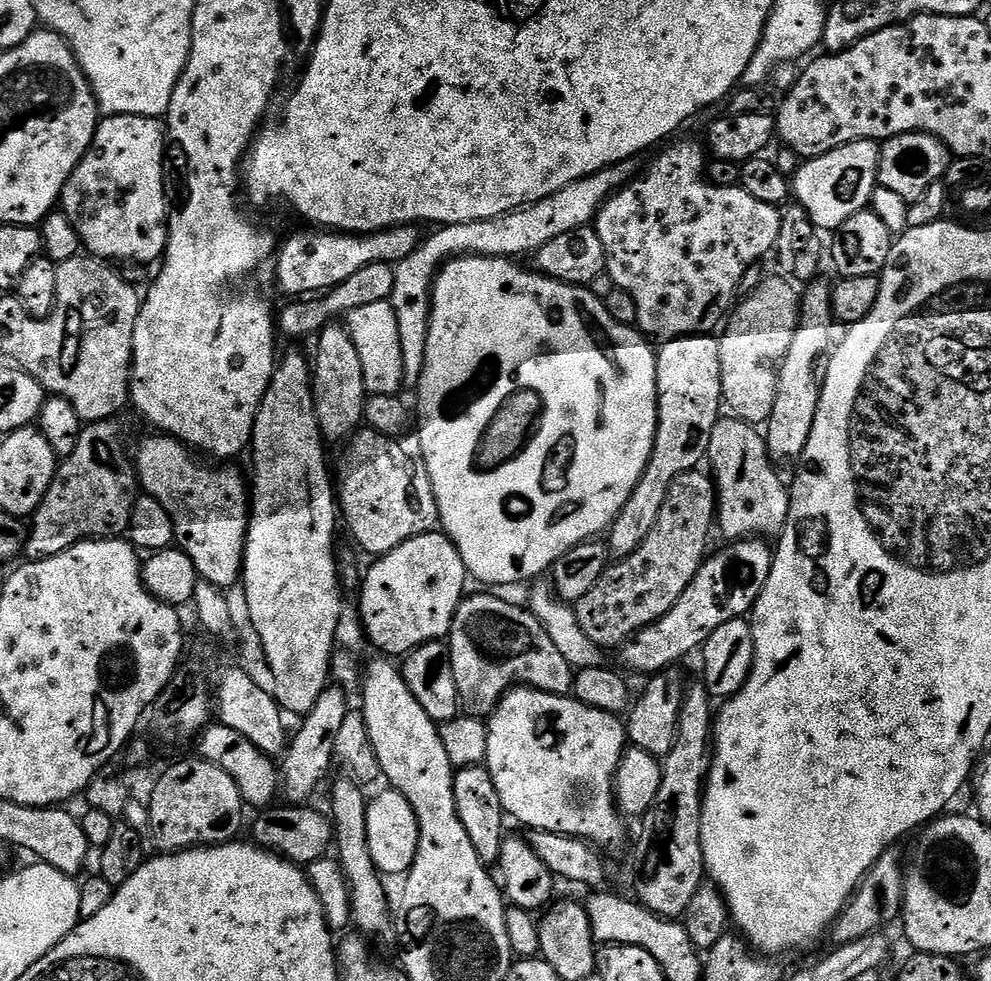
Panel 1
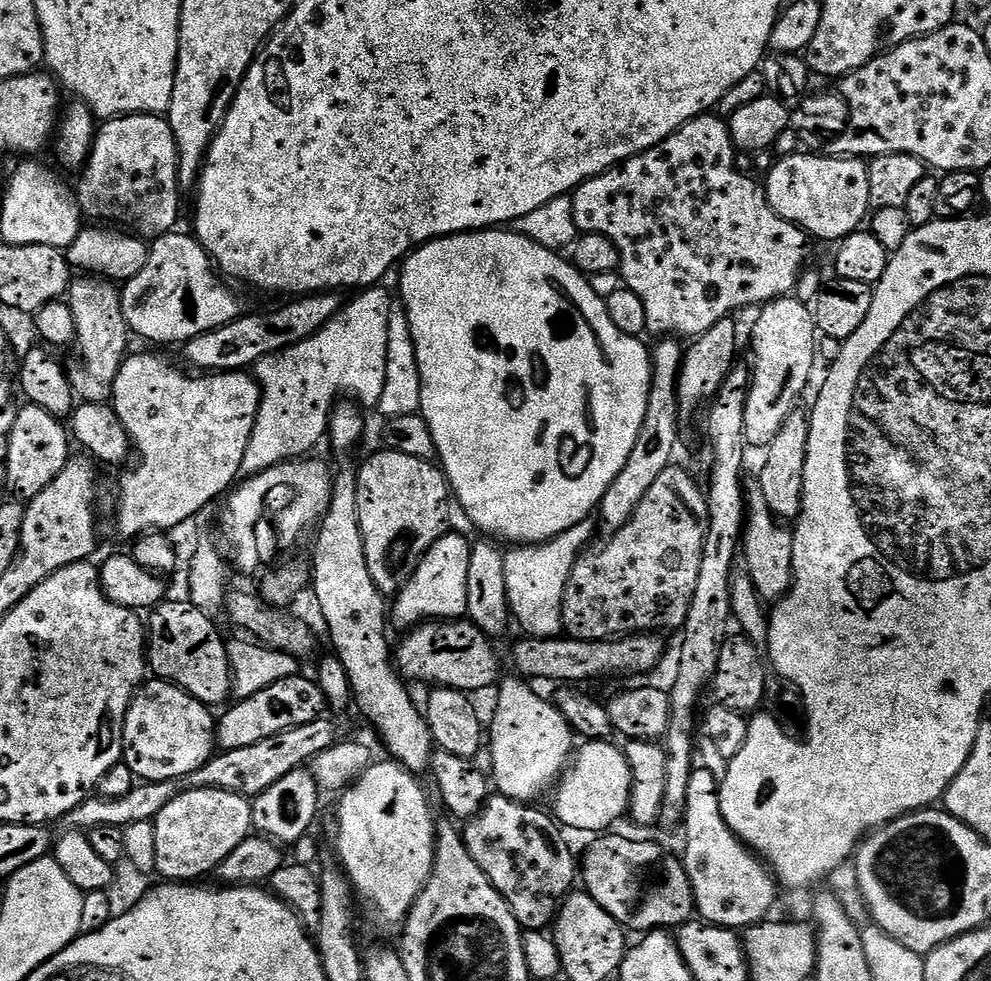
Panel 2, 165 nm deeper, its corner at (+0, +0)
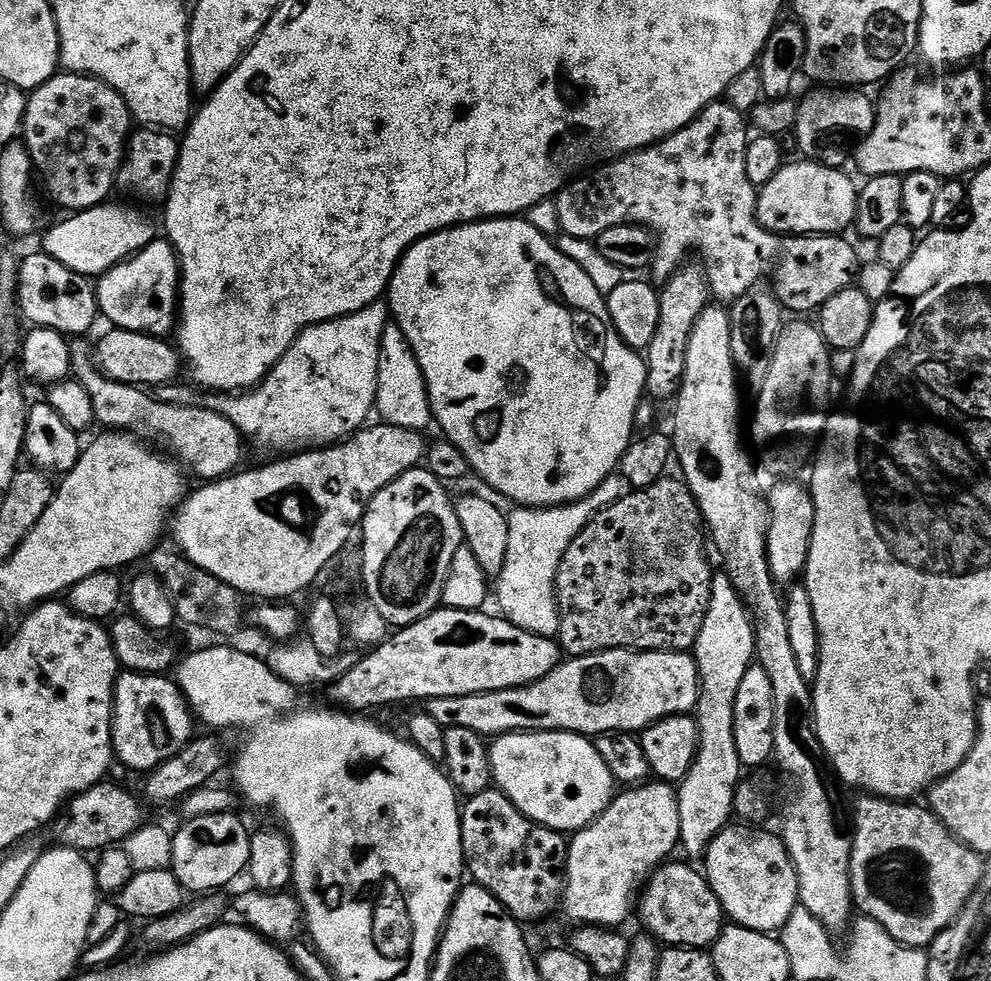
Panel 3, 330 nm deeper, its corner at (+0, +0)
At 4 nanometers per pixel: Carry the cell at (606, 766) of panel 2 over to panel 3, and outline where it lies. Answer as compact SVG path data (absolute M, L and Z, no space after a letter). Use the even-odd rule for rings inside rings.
M506 732L487 745L490 780L513 806L535 824L561 834L575 834L586 827L614 799L612 771L602 762L595 743L577 732Z

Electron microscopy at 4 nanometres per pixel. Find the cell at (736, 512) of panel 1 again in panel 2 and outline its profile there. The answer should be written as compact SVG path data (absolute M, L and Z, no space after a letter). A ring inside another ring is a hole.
M752 482L746 488L746 515L743 523L742 535L742 562L746 567L746 574L752 579L752 585L756 588L756 593L765 602L779 602L788 595L792 588L792 567L794 566L794 546L792 545L792 532L784 529L778 517L766 506L766 494L762 494L759 483Z

